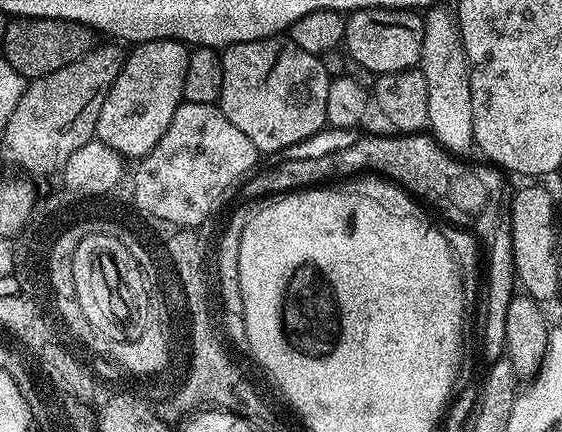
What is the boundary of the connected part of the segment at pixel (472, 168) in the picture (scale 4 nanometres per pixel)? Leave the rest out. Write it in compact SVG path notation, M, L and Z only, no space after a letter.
M391 135L395 136L361 136L338 152L326 151L321 154L321 172L326 172L330 178L349 176L352 172L378 172L381 176L390 176L407 191L425 200L433 200L448 223L472 232L487 249L487 260L513 260L510 209L507 194L505 196L506 177L488 163L469 164L473 162L453 155L432 135Z

